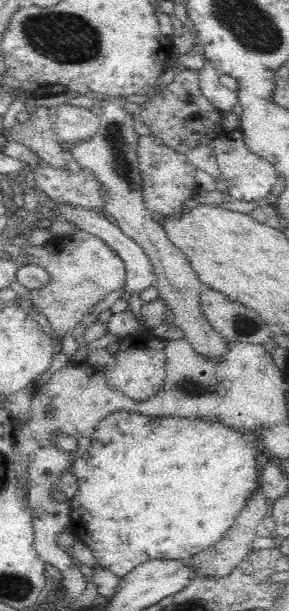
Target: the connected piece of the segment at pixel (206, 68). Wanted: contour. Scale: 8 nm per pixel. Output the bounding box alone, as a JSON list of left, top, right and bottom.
[193,45,238,113]

